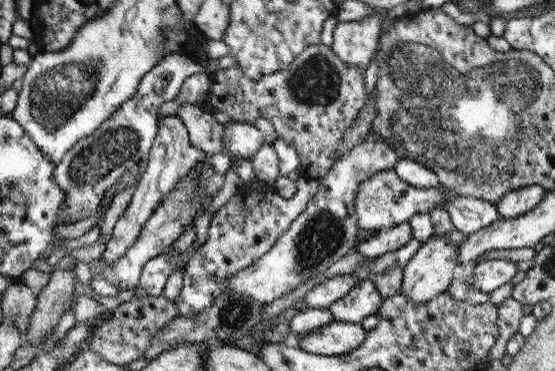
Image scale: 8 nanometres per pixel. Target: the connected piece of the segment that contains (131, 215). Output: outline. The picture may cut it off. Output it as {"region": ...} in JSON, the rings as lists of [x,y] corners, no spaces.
{"region":[[[169,116],[158,119],[159,130],[156,139],[149,149],[147,167],[141,179],[135,187],[135,193],[129,203],[127,209],[118,221],[115,223],[111,238],[106,243],[106,249],[101,256],[107,264],[112,264],[115,260],[123,257],[127,253],[127,249],[133,246],[135,240],[139,237],[141,228],[145,222],[151,217],[151,214],[157,210],[163,198],[171,193],[176,187],[176,183],[189,174],[189,171],[199,163],[199,161],[209,161],[213,165],[213,169],[223,178],[231,169],[231,157],[225,152],[207,154],[199,148],[195,148],[189,140],[188,130],[185,128],[183,121],[177,116]]]}

